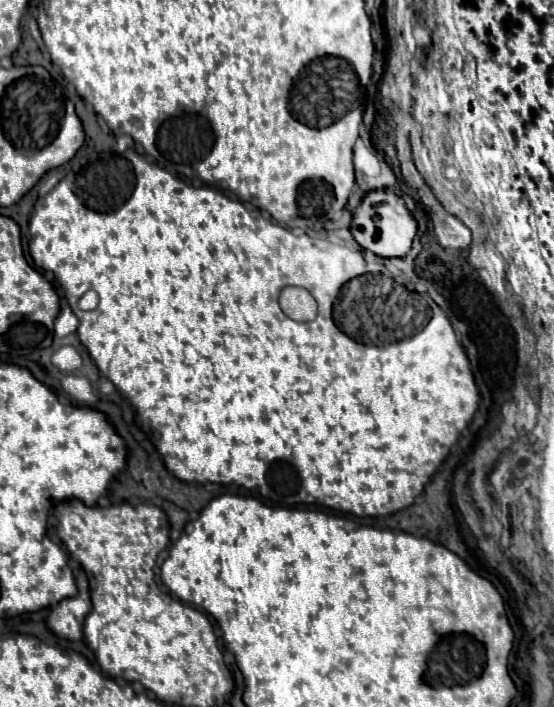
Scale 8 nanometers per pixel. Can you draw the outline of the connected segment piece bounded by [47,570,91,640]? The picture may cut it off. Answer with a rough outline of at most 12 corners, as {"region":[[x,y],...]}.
{"region":[[75,578],[77,596],[59,602],[47,618],[59,638],[81,640],[91,610],[87,578]]}

